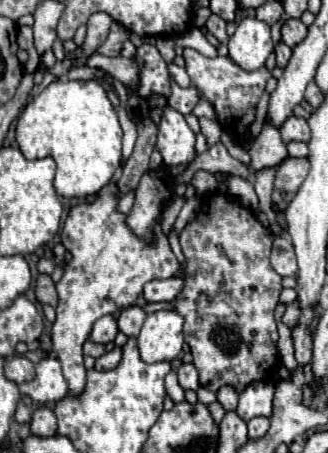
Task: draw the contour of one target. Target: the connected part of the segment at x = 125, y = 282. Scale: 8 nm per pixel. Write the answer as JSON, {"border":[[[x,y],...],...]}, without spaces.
{"border":[[[107,185],[99,191],[95,203],[81,203],[71,209],[63,225],[63,245],[71,253],[63,277],[57,283],[59,305],[53,323],[53,349],[63,365],[63,375],[69,383],[69,395],[79,397],[85,389],[85,367],[81,345],[87,341],[93,323],[109,313],[119,313],[135,305],[143,293],[143,285],[153,279],[173,277],[179,261],[173,255],[167,237],[161,233],[161,223],[155,227],[155,245],[145,245],[135,239],[125,227],[125,215],[117,211],[117,187]]]}

